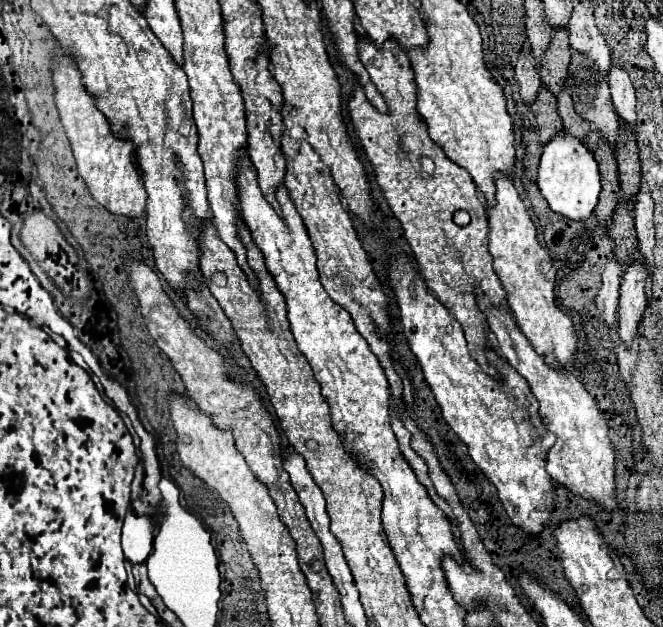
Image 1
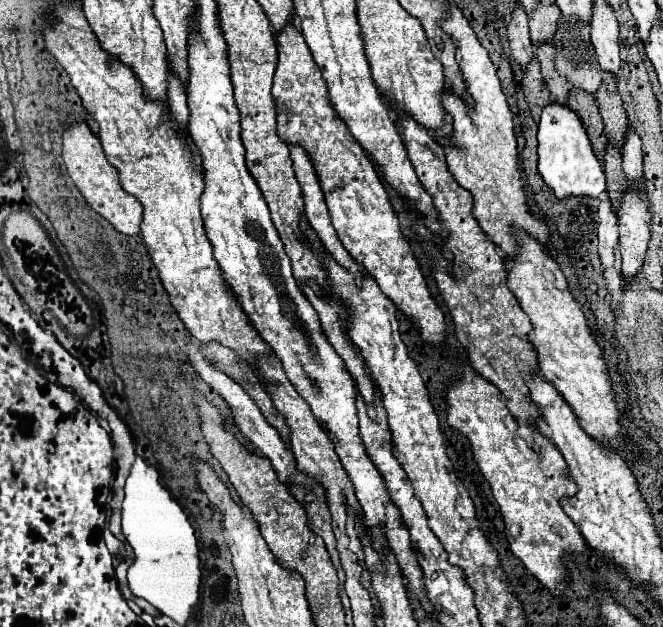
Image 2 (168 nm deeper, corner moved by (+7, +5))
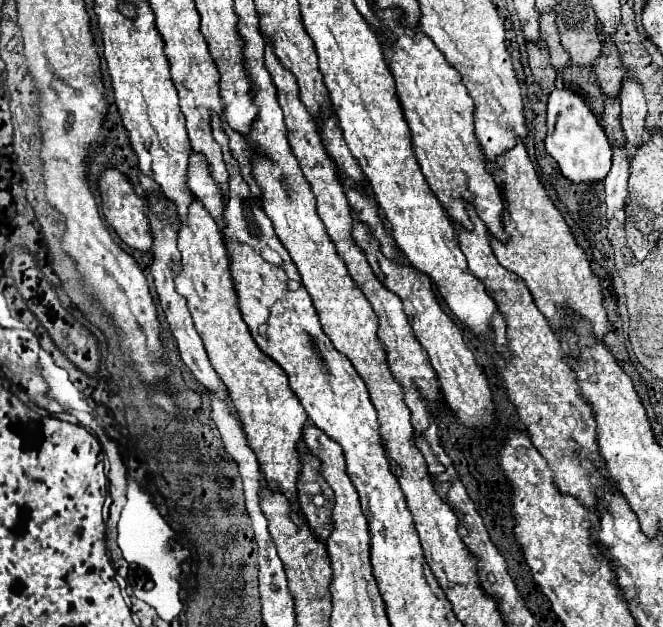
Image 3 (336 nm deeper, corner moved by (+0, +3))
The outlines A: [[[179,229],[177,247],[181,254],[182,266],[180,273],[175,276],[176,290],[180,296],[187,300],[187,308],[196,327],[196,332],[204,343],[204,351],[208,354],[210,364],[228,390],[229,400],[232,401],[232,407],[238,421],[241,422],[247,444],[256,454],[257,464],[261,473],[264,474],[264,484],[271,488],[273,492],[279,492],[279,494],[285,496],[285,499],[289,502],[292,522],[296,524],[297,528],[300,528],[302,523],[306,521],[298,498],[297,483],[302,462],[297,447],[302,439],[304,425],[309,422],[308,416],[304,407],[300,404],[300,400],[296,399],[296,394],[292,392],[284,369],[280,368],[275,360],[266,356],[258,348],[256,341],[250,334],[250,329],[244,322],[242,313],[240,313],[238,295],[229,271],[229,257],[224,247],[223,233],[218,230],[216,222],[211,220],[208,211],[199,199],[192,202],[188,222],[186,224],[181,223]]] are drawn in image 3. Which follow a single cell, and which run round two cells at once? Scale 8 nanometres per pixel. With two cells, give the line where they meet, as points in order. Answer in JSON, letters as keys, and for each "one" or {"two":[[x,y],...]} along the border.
{"A":"one"}

